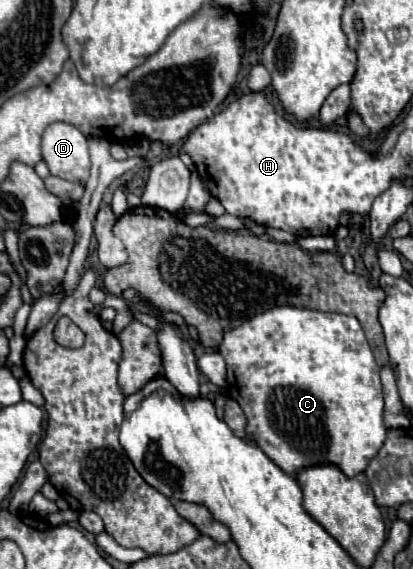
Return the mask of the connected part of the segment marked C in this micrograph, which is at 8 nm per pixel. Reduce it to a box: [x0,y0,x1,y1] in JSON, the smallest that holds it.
[219,306,387,476]

